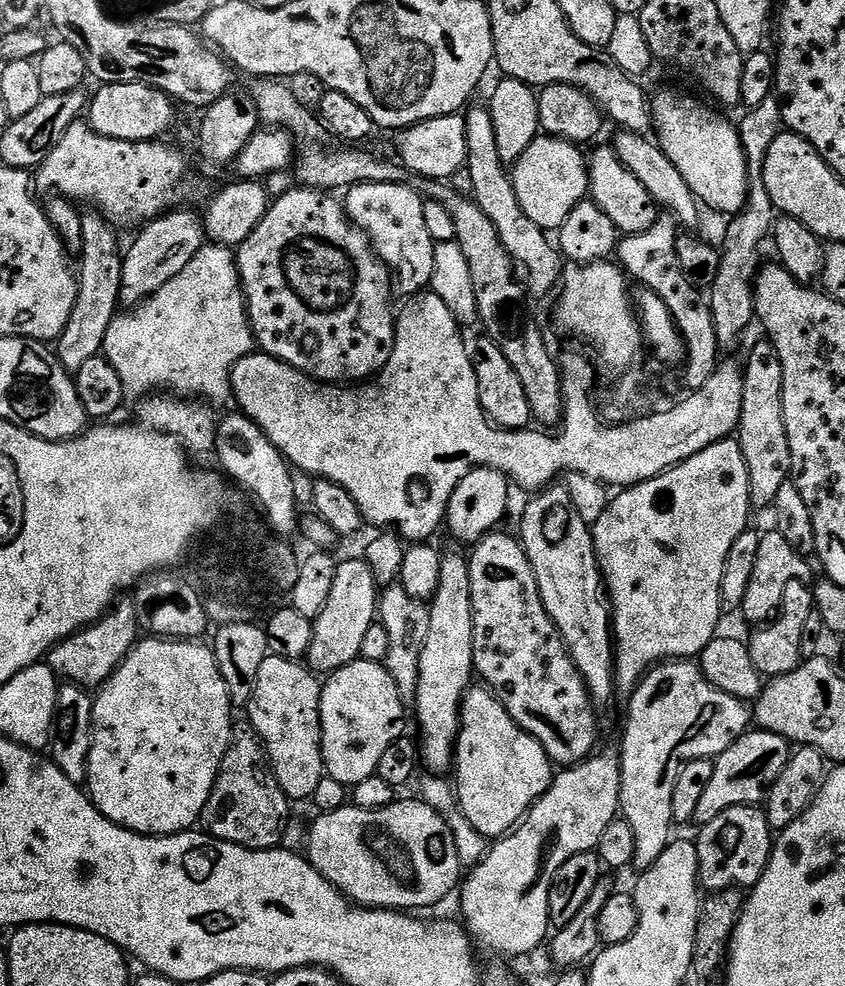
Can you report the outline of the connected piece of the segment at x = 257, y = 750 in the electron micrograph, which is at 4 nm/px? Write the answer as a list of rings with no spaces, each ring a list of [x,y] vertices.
[[[233,723],[232,737],[222,758],[214,790],[199,818],[203,831],[215,840],[225,840],[243,848],[253,848],[256,852],[267,848],[279,848],[290,819],[288,807],[289,798],[276,781],[276,775],[268,763],[264,741],[252,724]]]

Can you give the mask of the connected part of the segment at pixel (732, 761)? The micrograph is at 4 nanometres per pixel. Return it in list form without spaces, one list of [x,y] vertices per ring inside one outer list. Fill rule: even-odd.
[[[749,730],[740,736],[721,756],[715,757],[714,774],[710,778],[710,783],[706,786],[706,791],[702,794],[702,799],[698,801],[698,810],[694,810],[691,823],[696,826],[703,826],[714,822],[722,810],[730,810],[734,806],[760,806],[768,799],[768,791],[774,786],[778,774],[786,766],[790,755],[790,742],[773,732],[763,730]]]

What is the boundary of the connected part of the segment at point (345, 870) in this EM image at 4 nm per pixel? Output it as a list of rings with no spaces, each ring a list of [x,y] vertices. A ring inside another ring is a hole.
[[[415,798],[415,800],[397,799],[390,806],[379,808],[377,812],[371,812],[365,808],[355,806],[345,806],[333,812],[319,813],[315,818],[317,820],[310,824],[310,827],[307,829],[306,859],[314,866],[314,870],[318,870],[318,874],[322,874],[322,878],[326,878],[326,882],[330,882],[343,896],[347,896],[349,901],[357,906],[386,908],[389,910],[428,908],[431,904],[436,904],[439,900],[446,899],[451,894],[452,887],[454,887],[454,892],[457,885],[461,883],[462,867],[459,862],[458,849],[454,842],[454,834],[451,833],[450,826],[447,825],[444,816],[438,810],[434,810],[428,804],[425,804],[420,798]]]

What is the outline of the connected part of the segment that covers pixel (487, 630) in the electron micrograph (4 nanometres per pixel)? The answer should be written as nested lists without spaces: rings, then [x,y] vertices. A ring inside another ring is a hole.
[[[493,530],[471,549],[468,565],[470,566],[470,594],[472,595],[472,613],[474,614],[474,638],[472,639],[474,658],[472,659],[472,667],[475,675],[479,679],[480,676],[484,679],[481,681],[492,689],[492,693],[496,695],[498,702],[502,702],[502,706],[506,706],[510,718],[514,718],[514,722],[518,722],[520,729],[523,732],[530,733],[543,746],[548,757],[552,759],[553,765],[571,766],[587,760],[598,748],[596,746],[597,709],[592,703],[592,698],[588,694],[588,687],[584,684],[580,671],[574,666],[574,662],[550,618],[550,614],[546,614],[546,606],[542,606],[542,594],[538,594],[538,582],[534,578],[534,570],[530,566],[527,554],[524,552],[523,544],[515,535],[507,536],[504,530]]]

